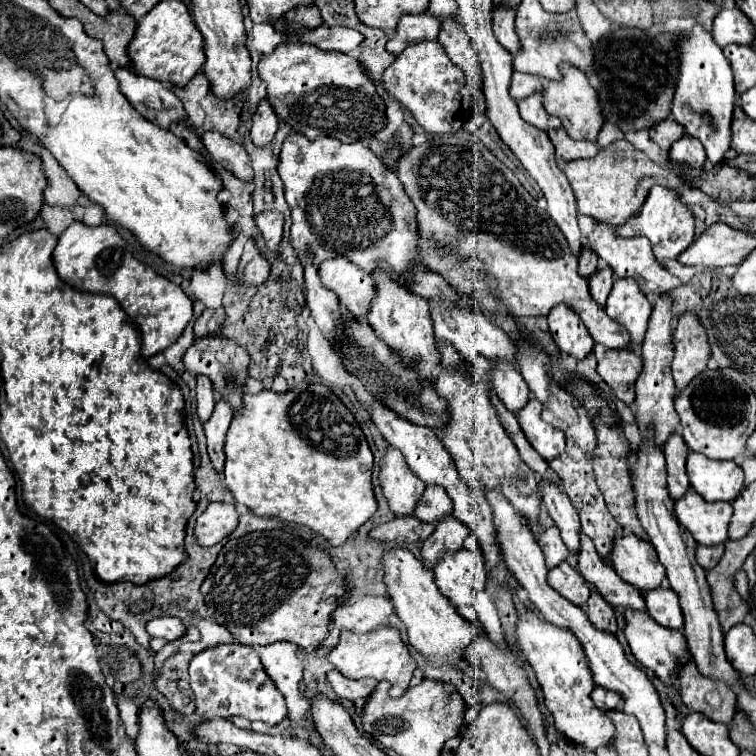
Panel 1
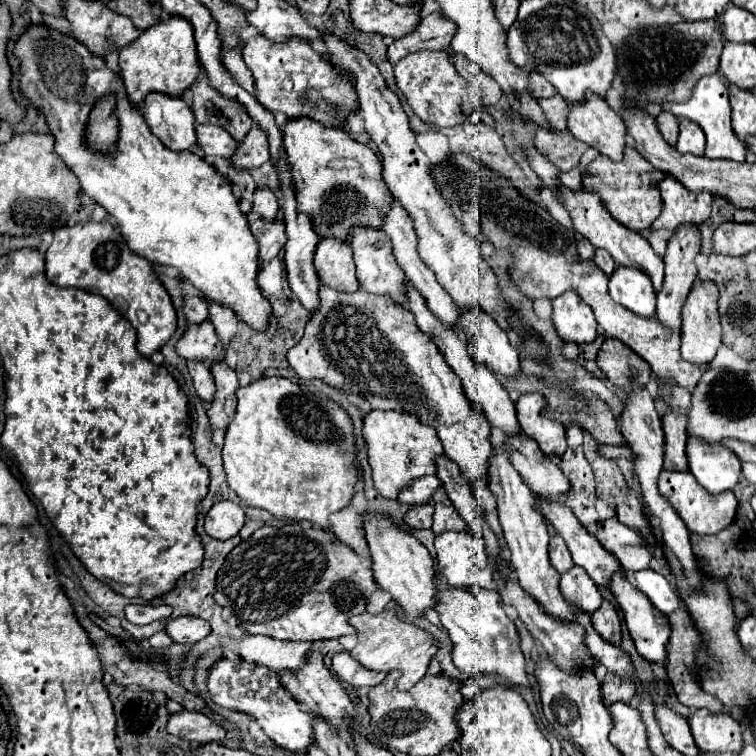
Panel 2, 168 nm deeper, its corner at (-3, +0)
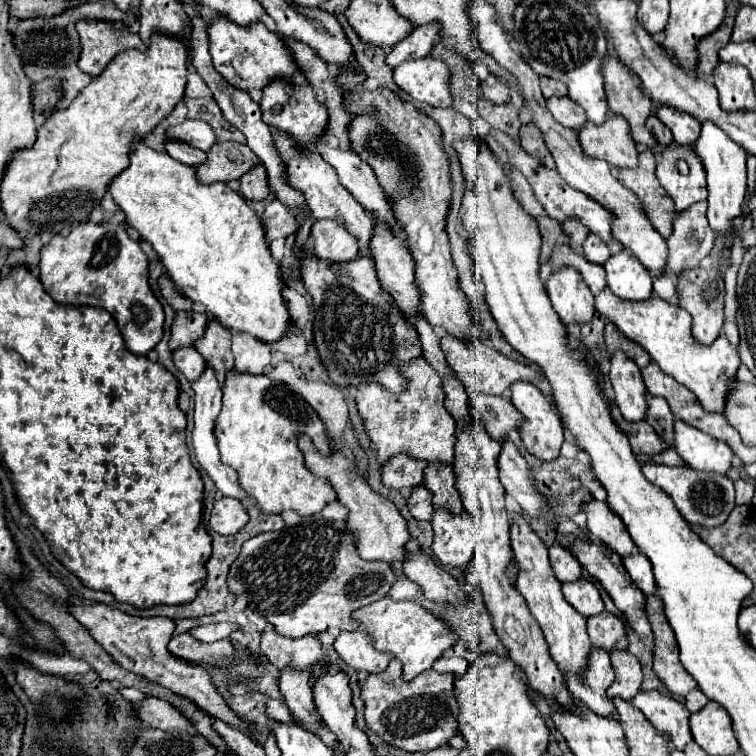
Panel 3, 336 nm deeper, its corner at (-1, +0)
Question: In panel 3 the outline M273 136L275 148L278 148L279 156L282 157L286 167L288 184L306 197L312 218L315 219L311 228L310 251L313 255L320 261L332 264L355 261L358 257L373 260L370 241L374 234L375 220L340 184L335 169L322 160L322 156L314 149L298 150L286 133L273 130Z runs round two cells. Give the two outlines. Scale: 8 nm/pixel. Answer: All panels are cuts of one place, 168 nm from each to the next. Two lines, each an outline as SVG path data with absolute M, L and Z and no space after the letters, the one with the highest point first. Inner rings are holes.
M273 130L273 136L275 148L278 148L279 156L282 157L283 164L286 167L287 182L306 197L312 218L315 221L333 220L341 223L346 228L346 231L356 238L359 257L367 257L373 260L370 241L374 234L375 220L373 220L372 215L367 212L365 207L362 207L351 196L351 193L340 184L335 169L322 160L322 156L319 156L319 153L314 149L298 150L286 133Z
M315 221L311 228L311 240L310 251L320 261L339 264L359 257L356 238L337 221Z

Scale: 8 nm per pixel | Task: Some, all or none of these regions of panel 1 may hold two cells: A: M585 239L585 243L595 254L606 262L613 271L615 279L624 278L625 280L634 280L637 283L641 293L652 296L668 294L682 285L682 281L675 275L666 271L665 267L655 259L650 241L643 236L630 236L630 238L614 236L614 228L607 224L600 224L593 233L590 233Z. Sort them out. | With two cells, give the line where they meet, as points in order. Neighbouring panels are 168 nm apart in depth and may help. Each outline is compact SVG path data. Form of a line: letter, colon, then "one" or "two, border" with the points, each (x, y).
A: one

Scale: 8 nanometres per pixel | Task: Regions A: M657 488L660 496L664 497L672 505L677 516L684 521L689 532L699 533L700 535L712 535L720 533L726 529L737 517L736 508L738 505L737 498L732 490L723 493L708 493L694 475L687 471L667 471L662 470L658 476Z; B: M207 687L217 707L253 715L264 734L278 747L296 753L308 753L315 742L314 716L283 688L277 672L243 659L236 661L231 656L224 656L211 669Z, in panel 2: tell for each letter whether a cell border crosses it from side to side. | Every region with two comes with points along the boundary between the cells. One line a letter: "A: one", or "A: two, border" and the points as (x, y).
A: one
B: one

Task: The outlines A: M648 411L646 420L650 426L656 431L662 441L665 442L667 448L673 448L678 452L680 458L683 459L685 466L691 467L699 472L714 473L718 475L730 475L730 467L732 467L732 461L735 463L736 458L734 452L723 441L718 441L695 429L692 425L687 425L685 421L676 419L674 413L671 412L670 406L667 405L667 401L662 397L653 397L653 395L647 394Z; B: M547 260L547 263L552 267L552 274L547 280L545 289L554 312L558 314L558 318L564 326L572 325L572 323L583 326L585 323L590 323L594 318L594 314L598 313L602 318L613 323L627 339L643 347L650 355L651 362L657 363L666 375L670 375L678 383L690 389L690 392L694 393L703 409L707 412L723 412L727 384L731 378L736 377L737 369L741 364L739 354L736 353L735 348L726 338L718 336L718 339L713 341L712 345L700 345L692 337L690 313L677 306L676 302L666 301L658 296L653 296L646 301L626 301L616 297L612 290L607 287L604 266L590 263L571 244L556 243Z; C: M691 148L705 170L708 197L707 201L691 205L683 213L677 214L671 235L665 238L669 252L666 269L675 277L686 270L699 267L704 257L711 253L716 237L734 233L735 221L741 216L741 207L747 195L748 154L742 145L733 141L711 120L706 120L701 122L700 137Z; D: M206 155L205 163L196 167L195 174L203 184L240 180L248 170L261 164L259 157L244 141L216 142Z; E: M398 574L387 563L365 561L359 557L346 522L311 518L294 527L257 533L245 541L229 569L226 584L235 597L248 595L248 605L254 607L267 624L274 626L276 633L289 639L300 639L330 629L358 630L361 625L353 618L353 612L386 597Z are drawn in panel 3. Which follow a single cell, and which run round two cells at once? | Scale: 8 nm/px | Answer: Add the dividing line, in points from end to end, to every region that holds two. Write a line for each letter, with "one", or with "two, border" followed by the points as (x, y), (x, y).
A: two, border (676, 419), (673, 423), (673, 447)
B: two, border (552, 274), (566, 266), (571, 266), (589, 288), (593, 296), (595, 312)
C: two, border (707, 201), (706, 220), (716, 236)
D: one
E: one

